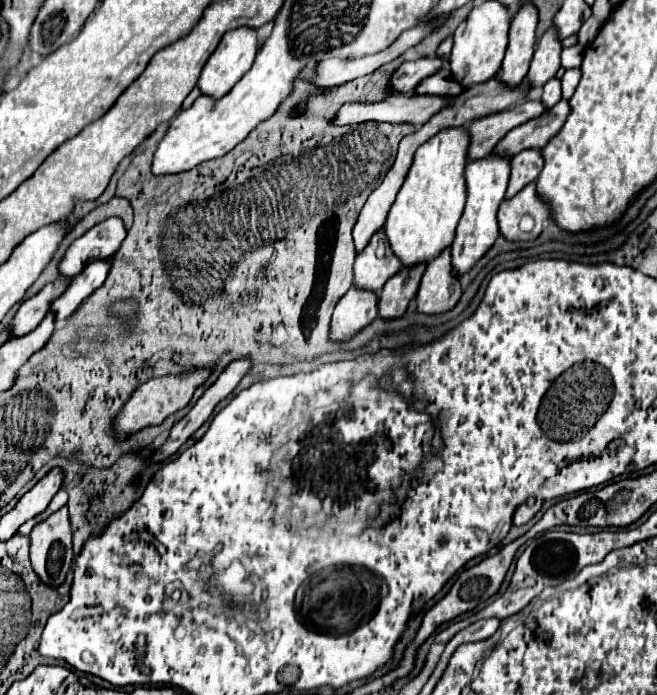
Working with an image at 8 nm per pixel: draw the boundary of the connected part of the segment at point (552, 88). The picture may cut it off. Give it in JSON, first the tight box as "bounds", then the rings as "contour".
{"bounds":[542,78,562,110],"contour":[[[553,78],[549,80],[543,87],[542,99],[547,110],[551,109],[562,98],[561,80]]]}

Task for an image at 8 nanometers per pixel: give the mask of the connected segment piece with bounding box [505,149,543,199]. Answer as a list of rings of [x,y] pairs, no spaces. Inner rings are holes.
[[[527,149],[527,151],[521,151],[519,155],[515,155],[511,161],[511,179],[509,179],[505,199],[511,199],[515,193],[519,193],[519,189],[523,189],[527,183],[535,181],[539,177],[541,169],[543,169],[541,149]]]

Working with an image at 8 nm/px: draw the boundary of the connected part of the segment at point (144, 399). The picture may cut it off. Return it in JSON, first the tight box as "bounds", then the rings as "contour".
{"bounds":[117,369,209,435],"contour":[[[199,369],[199,371],[193,371],[193,373],[187,373],[187,375],[167,375],[167,377],[157,377],[157,379],[151,379],[147,383],[143,383],[133,395],[131,399],[123,405],[123,411],[117,415],[117,431],[119,435],[127,435],[127,433],[135,433],[147,425],[159,425],[167,415],[175,413],[177,409],[185,407],[195,391],[197,385],[201,385],[209,375],[209,369]]]}

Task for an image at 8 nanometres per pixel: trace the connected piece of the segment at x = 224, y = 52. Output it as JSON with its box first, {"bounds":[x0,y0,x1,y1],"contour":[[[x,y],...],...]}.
{"bounds":[197,27,259,99],"contour":[[[237,27],[237,29],[229,31],[227,35],[223,35],[221,43],[217,45],[217,49],[213,51],[213,55],[209,57],[209,61],[205,63],[205,67],[201,71],[201,77],[199,77],[199,83],[197,83],[201,93],[203,95],[211,95],[215,99],[219,99],[225,93],[229,93],[231,87],[235,83],[239,83],[241,77],[251,69],[257,49],[259,49],[257,29],[253,29],[253,27]]]}

